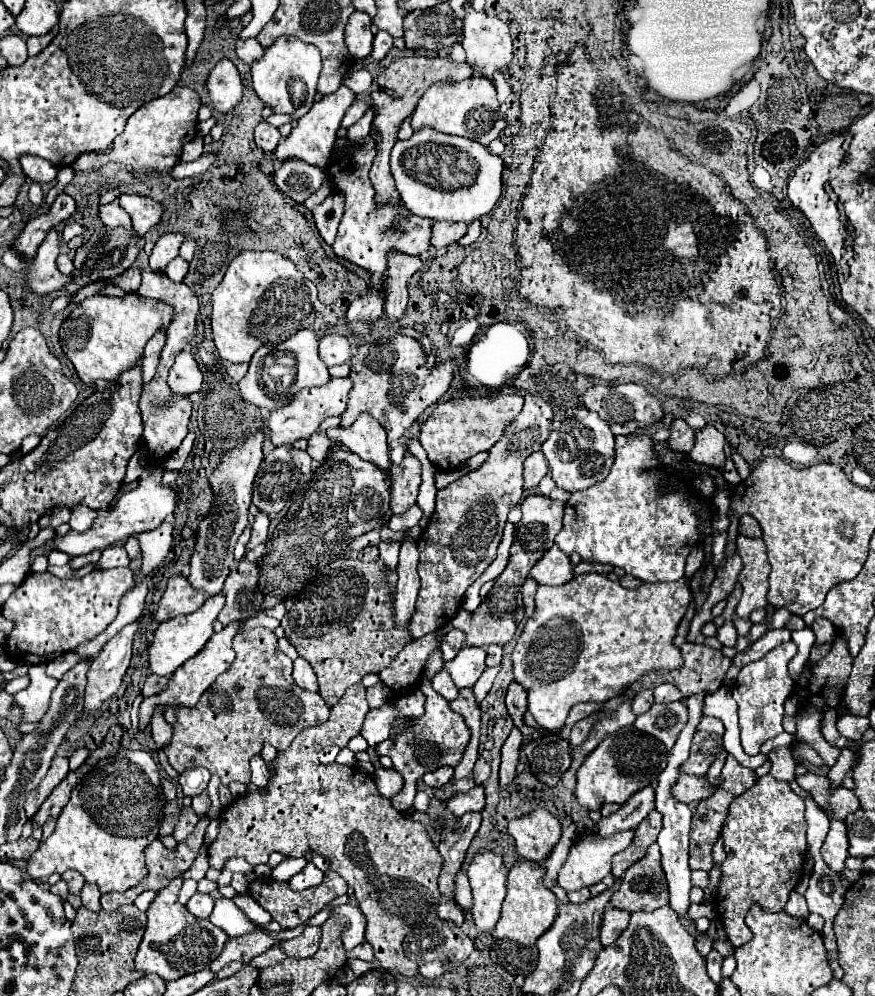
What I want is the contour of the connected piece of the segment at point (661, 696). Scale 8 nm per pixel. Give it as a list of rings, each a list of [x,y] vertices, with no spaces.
[[[661,683],[659,687],[653,689],[653,695],[655,695],[655,703],[669,703],[669,701],[681,701],[681,693],[677,691],[675,685],[671,683]]]

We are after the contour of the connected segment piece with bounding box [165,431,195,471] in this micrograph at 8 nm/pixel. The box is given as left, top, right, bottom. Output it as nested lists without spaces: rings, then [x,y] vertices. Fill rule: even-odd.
[[[189,431],[187,437],[183,439],[181,447],[179,447],[173,455],[167,457],[167,461],[165,461],[165,469],[177,469],[177,471],[181,471],[181,467],[183,467],[187,455],[189,455],[189,451],[191,451],[191,447],[193,447],[193,439],[195,439],[195,435],[193,435],[193,431]]]

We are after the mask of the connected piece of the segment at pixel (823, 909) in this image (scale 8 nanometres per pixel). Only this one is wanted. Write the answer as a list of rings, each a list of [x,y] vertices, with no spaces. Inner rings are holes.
[[[819,849],[816,852],[814,850],[811,856],[815,859],[815,867],[813,867],[813,873],[811,873],[811,879],[809,879],[809,887],[807,887],[805,899],[807,899],[809,911],[821,915],[825,920],[821,935],[823,935],[823,941],[825,941],[829,965],[833,969],[833,977],[841,979],[843,969],[837,963],[837,945],[835,945],[835,935],[833,935],[833,919],[835,919],[837,911],[843,905],[845,889],[839,883],[839,875],[829,871],[827,863],[821,859]]]

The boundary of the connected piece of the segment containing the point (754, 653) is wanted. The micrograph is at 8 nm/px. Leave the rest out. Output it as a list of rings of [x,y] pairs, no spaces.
[[[784,627],[765,633],[765,635],[763,635],[761,639],[757,639],[753,645],[749,645],[743,653],[739,653],[739,657],[733,659],[733,665],[731,665],[731,669],[727,671],[727,675],[725,675],[725,685],[733,685],[733,681],[737,679],[737,673],[741,671],[743,665],[747,665],[747,663],[763,657],[763,655],[769,653],[773,647],[777,647],[777,645],[781,645],[781,643],[789,640],[791,640],[791,631],[787,631]]]

